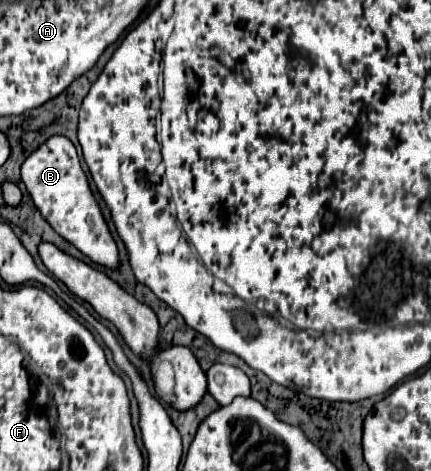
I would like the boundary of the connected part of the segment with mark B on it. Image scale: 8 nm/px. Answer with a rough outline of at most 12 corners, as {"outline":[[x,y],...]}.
{"outline":[[51,137],[21,167],[47,223],[93,263],[119,249],[75,145]]}

